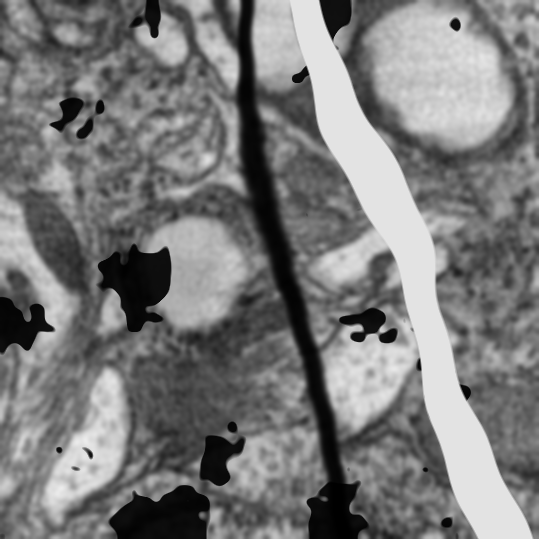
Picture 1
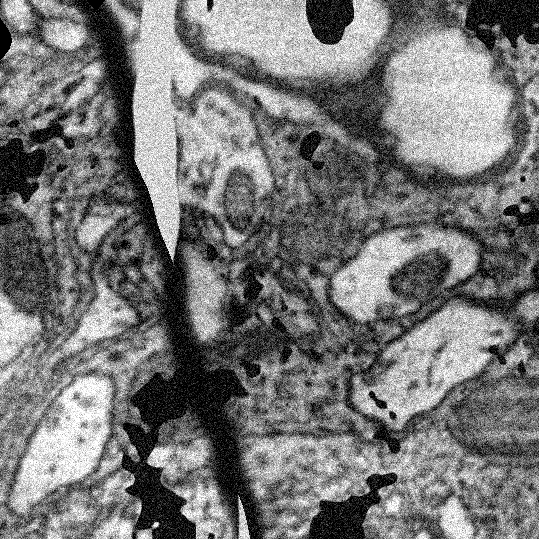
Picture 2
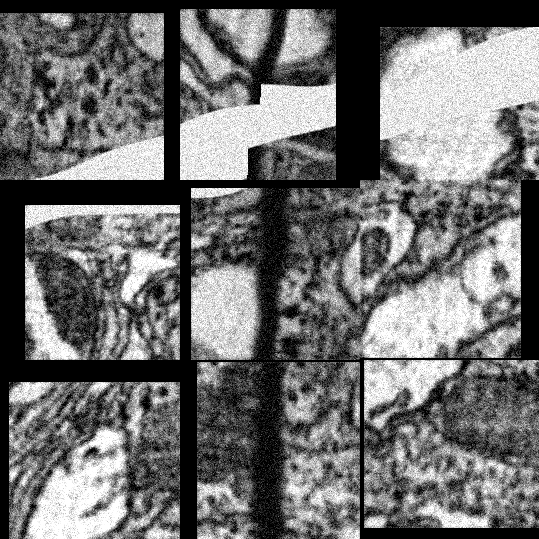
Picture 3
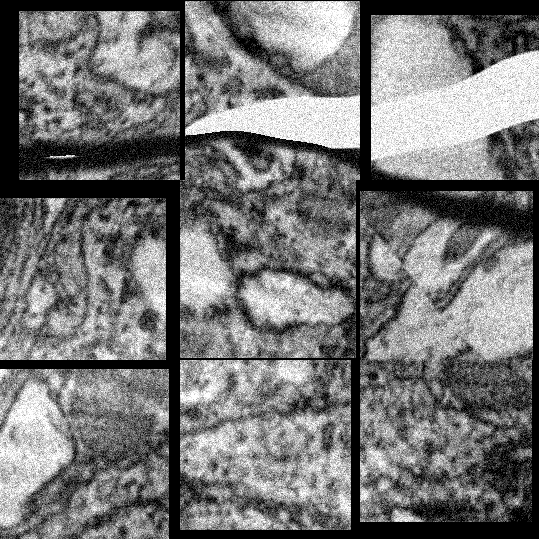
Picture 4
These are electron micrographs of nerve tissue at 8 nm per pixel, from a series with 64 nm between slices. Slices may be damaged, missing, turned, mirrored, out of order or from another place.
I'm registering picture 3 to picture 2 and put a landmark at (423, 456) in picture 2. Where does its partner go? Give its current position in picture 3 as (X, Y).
(413, 465)

